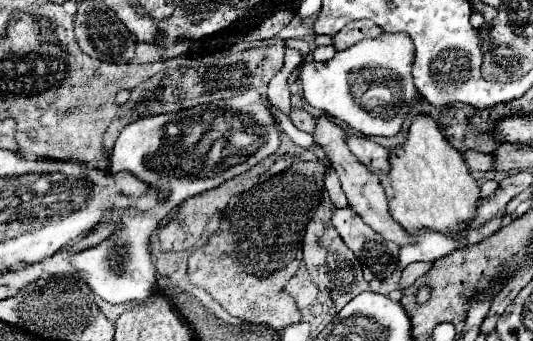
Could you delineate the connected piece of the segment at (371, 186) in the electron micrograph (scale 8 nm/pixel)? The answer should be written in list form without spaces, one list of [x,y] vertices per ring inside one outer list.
[[[320,116],[316,118],[316,132],[314,132],[314,140],[318,144],[322,144],[326,148],[326,156],[330,158],[332,166],[336,168],[340,180],[342,180],[342,190],[348,198],[348,204],[352,210],[356,210],[360,214],[360,218],[372,228],[376,230],[378,234],[382,234],[386,240],[392,240],[394,244],[402,246],[402,244],[408,244],[412,242],[410,234],[406,230],[402,230],[402,226],[398,226],[398,222],[394,222],[394,218],[390,216],[390,210],[388,210],[388,198],[378,182],[378,176],[372,174],[358,158],[354,158],[354,154],[350,152],[350,148],[346,146],[346,140],[344,140],[344,132],[338,124],[334,124],[332,120],[328,120],[328,116]]]

